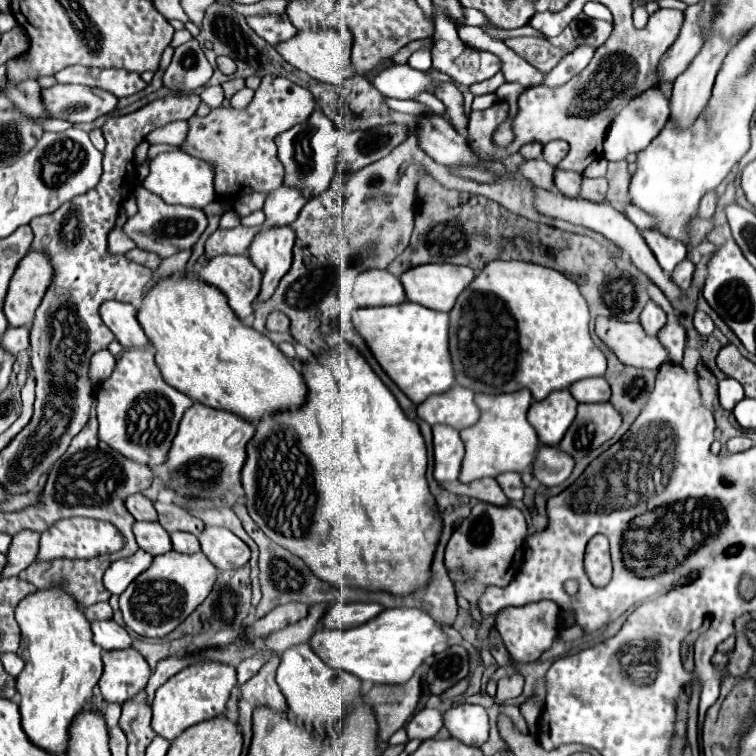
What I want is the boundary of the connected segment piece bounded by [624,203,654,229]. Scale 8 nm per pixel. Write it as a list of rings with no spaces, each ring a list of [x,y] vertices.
[[[626,205],[624,207],[624,213],[626,213],[626,216],[638,229],[648,229],[648,227],[652,227],[652,223],[654,223],[654,219],[650,217],[650,215],[646,215],[642,209],[638,209],[636,205]]]

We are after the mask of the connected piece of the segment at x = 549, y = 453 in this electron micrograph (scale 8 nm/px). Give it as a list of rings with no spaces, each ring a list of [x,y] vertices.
[[[540,447],[534,461],[534,477],[546,485],[562,485],[574,469],[574,459],[558,447]]]

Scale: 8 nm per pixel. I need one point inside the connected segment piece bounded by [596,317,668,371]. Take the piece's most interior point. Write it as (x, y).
(633, 346)

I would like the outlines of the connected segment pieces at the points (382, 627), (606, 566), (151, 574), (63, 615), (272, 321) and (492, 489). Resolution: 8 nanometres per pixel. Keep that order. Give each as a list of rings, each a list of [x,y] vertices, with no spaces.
[[[384,609],[378,617],[352,629],[320,629],[312,635],[312,649],[334,669],[344,669],[362,681],[404,683],[424,659],[434,655],[438,643],[448,643],[444,629],[420,609]]]
[[[596,535],[587,544],[584,555],[585,571],[594,586],[604,587],[612,577],[612,563],[608,553],[608,539]]]
[[[172,549],[156,555],[148,571],[140,573],[120,595],[120,611],[128,629],[142,637],[166,637],[208,597],[208,591],[212,591],[216,583],[216,575],[218,569],[204,559],[202,551],[184,555]]]
[[[62,587],[36,589],[32,595],[26,595],[24,601],[16,607],[16,621],[22,631],[18,657],[26,663],[22,673],[16,677],[16,689],[20,693],[20,715],[22,727],[30,741],[50,753],[62,755],[68,743],[68,725],[78,711],[92,697],[92,689],[102,675],[102,649],[92,643],[92,627],[84,611],[78,607],[74,595],[68,595]]]
[[[274,311],[268,315],[268,321],[266,321],[268,331],[288,331],[288,327],[290,327],[290,319],[284,313]]]
[[[478,479],[478,481],[472,481],[468,485],[464,483],[448,483],[446,487],[450,493],[456,493],[456,495],[464,495],[464,497],[474,497],[478,501],[484,501],[484,503],[492,503],[492,505],[508,505],[508,497],[504,495],[504,491],[500,489],[498,481],[496,479]]]

